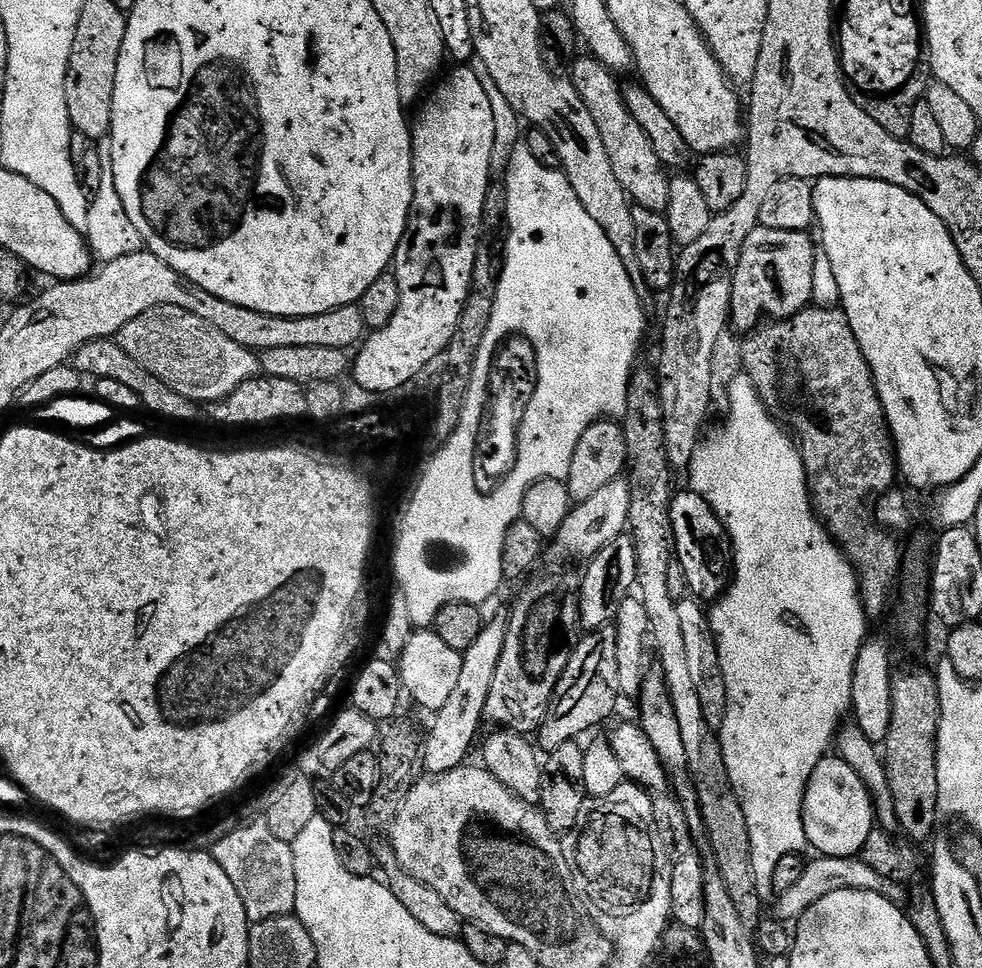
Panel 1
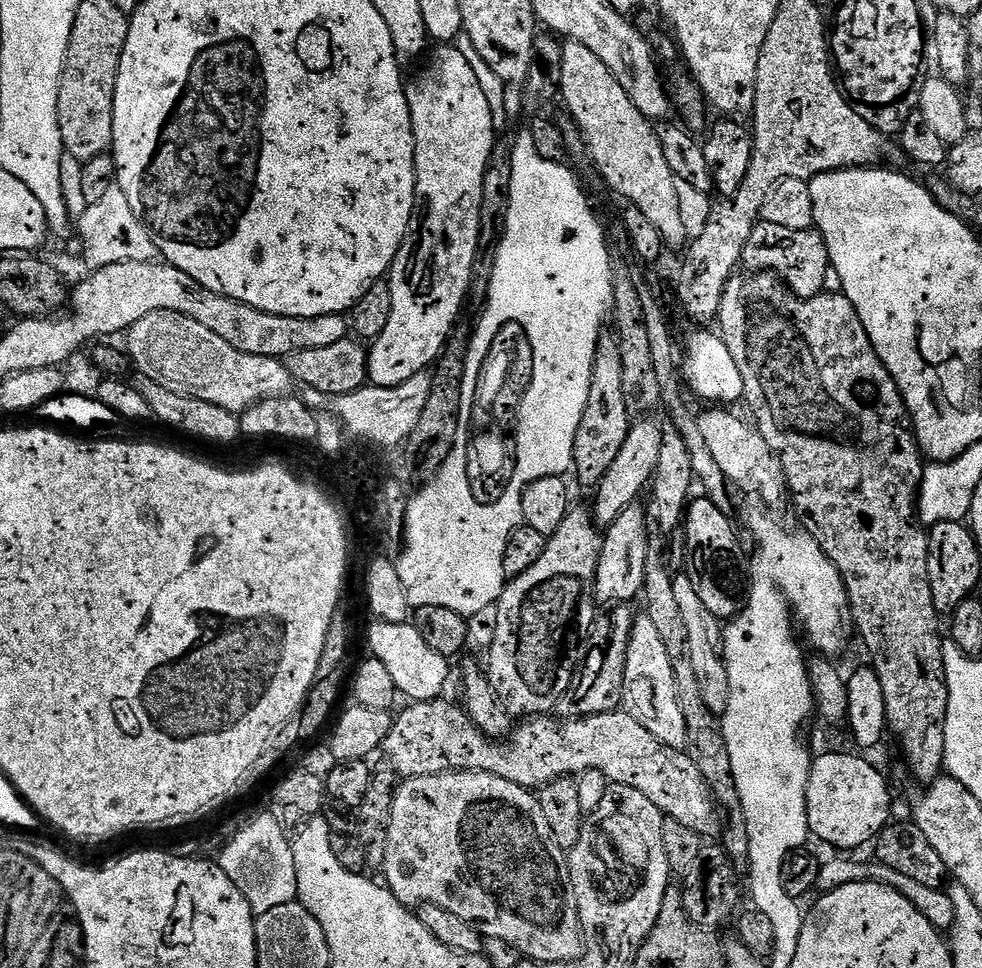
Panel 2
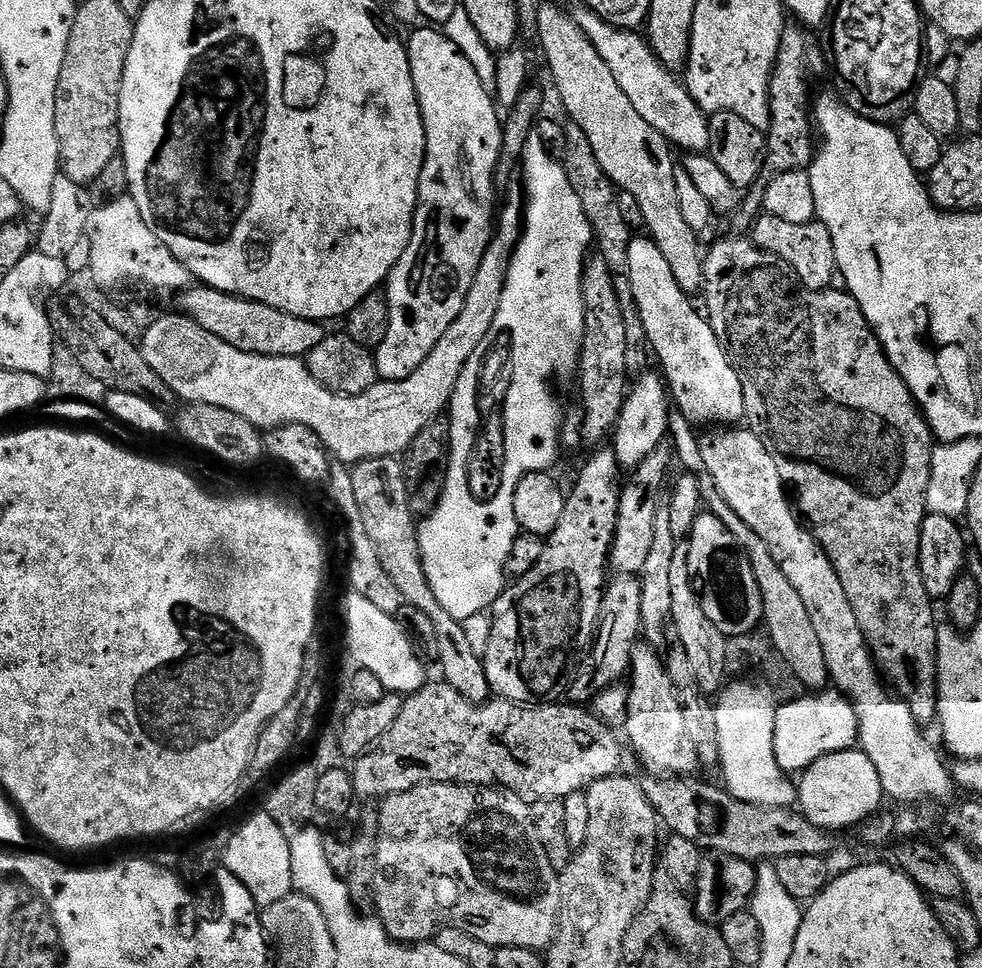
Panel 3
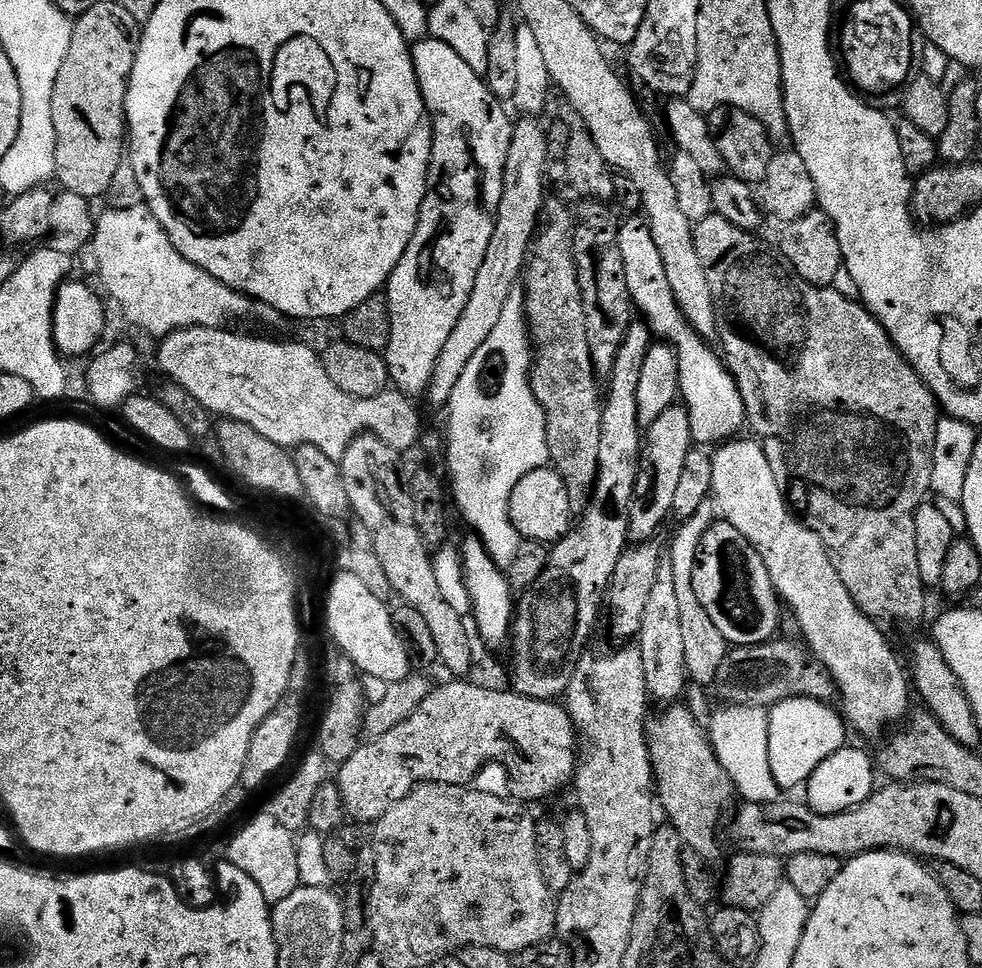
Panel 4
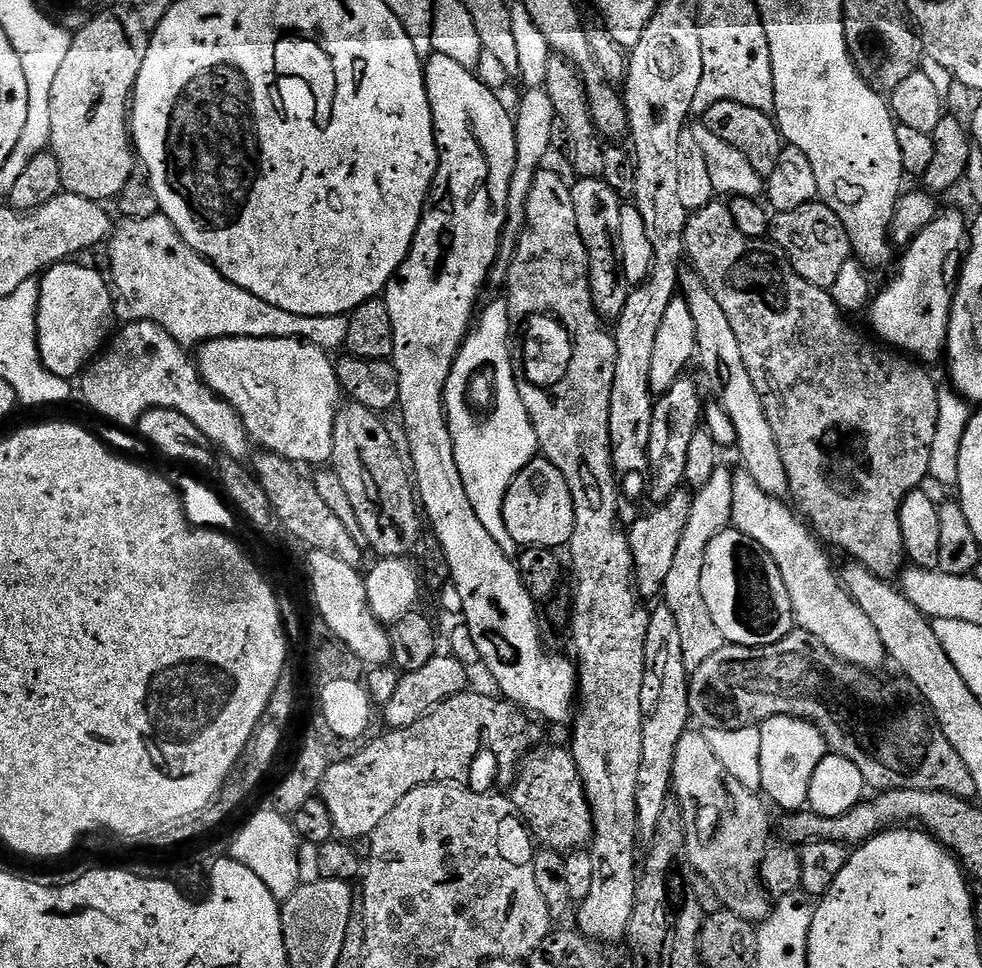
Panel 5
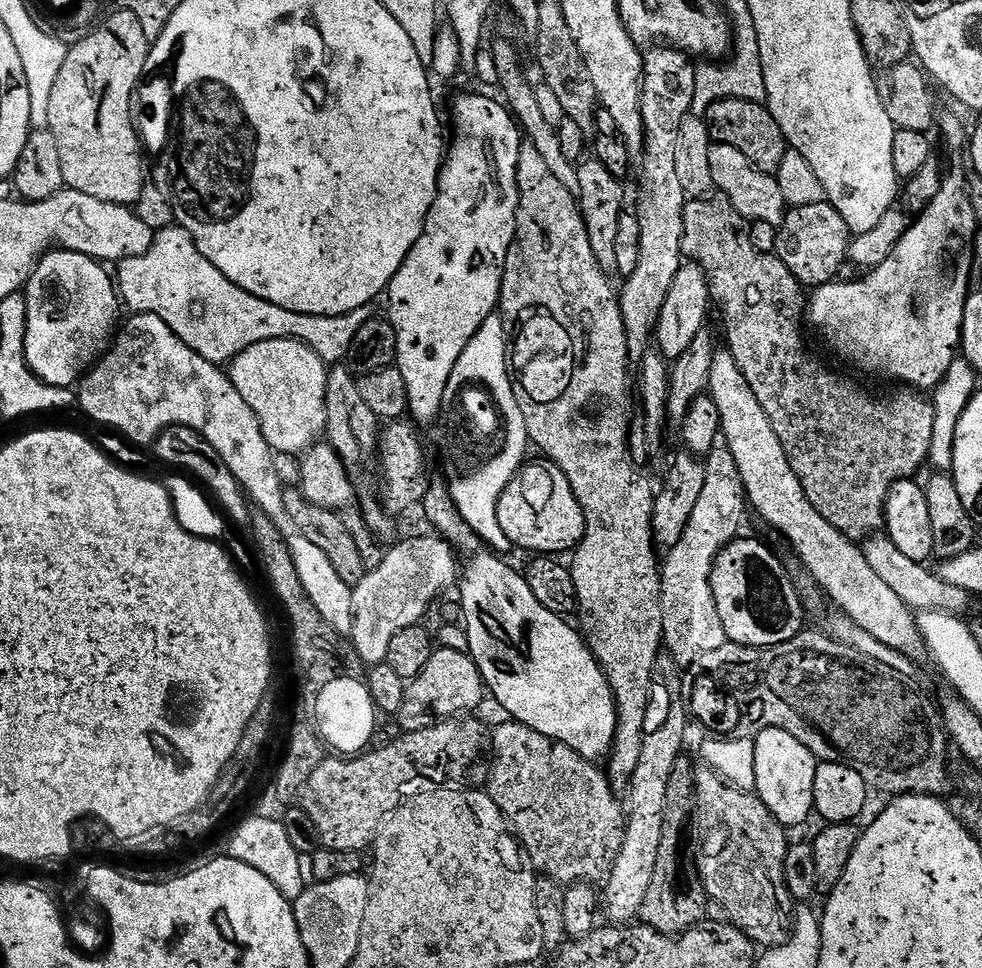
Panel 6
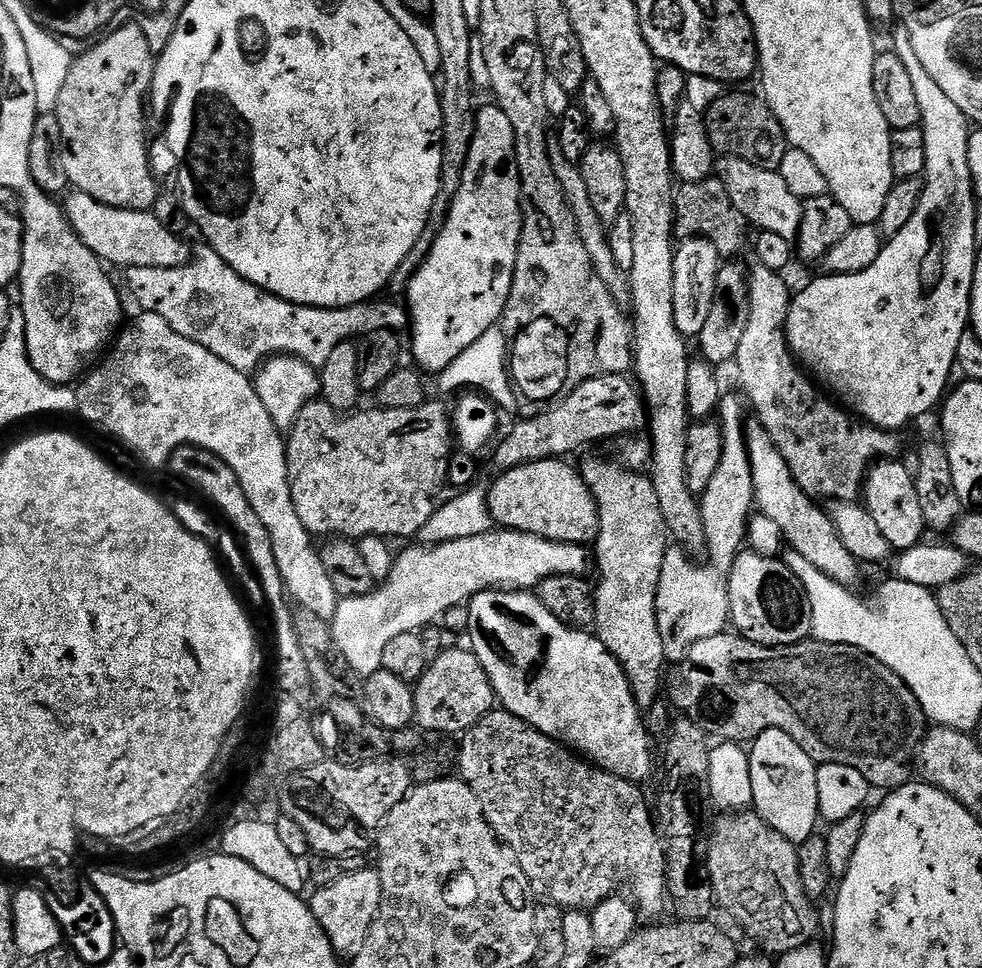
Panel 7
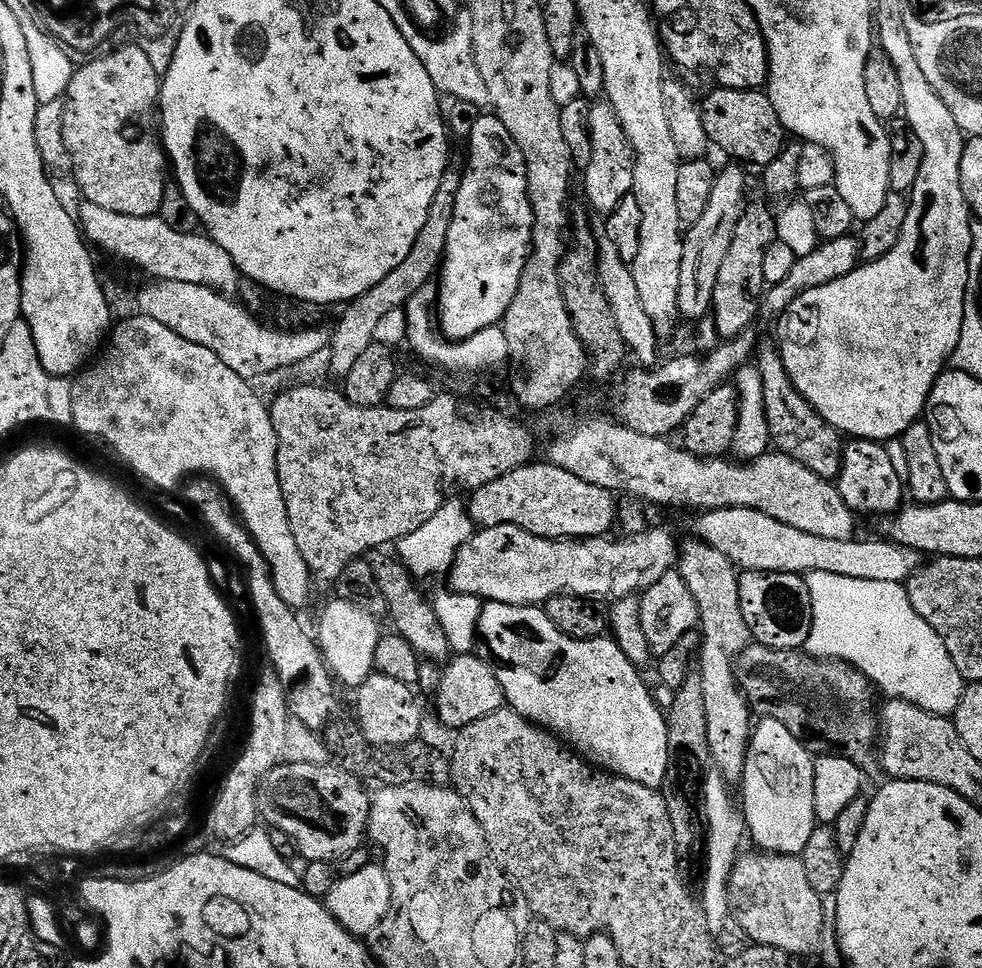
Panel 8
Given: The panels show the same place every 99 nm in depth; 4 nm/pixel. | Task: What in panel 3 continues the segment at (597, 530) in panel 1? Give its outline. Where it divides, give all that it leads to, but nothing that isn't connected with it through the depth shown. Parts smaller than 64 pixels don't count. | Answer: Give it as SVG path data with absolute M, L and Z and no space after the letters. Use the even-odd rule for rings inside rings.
M649 370L639 377L640 380L631 385L630 391L624 397L624 405L622 406L622 414L618 418L614 429L614 451L621 469L635 470L641 464L646 462L646 458L650 458L650 454L654 454L656 448L661 447L669 439L668 434L668 415L674 410L674 405L670 399L668 391L668 382L664 379L659 371Z

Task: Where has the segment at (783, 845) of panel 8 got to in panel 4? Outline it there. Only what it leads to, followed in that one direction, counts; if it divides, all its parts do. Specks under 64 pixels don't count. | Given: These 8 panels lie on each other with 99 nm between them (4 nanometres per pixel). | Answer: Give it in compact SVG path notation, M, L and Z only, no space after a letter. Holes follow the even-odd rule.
M786 698L773 704L768 712L768 753L770 754L770 770L774 774L774 782L782 790L807 785L814 770L830 754L845 747L844 728L846 721L839 711L832 709L831 703L810 698Z

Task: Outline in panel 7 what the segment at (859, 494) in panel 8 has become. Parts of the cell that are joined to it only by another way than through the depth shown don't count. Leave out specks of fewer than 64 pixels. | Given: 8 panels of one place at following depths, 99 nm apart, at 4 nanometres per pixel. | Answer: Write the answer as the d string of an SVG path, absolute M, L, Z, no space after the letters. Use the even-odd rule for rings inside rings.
M881 458L868 469L862 489L862 500L870 518L882 530L889 549L903 550L912 548L925 539L926 529L922 518L922 506L918 502L916 477L913 469L903 464L900 458Z

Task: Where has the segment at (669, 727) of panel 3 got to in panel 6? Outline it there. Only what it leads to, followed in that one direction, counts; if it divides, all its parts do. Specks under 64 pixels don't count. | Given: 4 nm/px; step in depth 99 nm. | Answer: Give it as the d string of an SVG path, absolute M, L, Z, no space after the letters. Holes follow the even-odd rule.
M700 766L696 768L696 803L692 810L692 823L690 825L690 836L696 839L696 856L694 852L694 867L697 872L700 873L700 880L704 884L705 890L707 890L709 897L713 900L717 900L726 906L726 911L729 914L731 923L736 927L743 930L749 938L752 939L753 945L761 946L765 949L777 948L779 944L785 944L788 941L788 933L792 931L792 922L794 919L794 901L792 899L792 891L788 889L788 883L786 882L786 874L784 873L784 862L786 860L786 854L790 847L790 839L786 833L785 825L779 824L776 821L776 816L765 806L760 800L759 796L752 792L743 792L740 788L734 788L723 776L712 771L707 766Z

